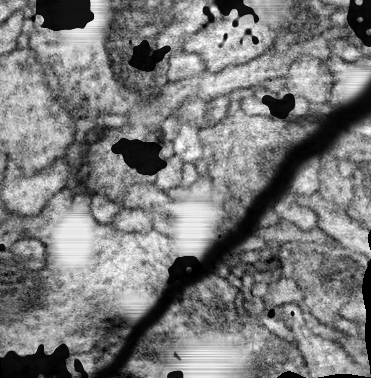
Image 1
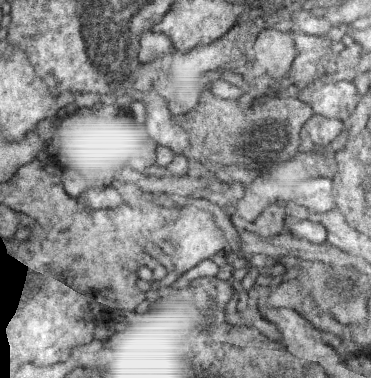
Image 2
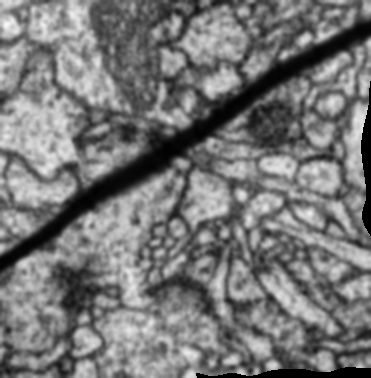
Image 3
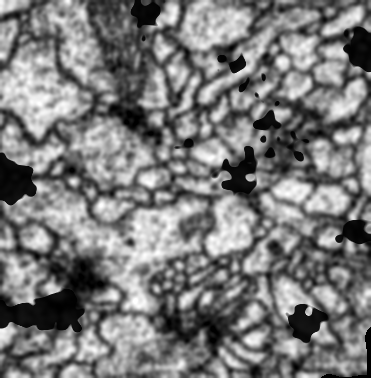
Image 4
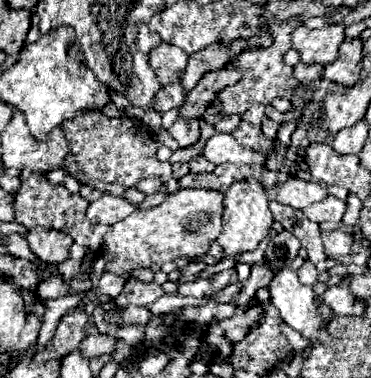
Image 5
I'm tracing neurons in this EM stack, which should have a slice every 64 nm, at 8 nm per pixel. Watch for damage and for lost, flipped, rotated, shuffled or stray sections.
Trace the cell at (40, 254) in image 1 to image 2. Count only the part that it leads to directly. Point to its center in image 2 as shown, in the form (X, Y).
(0, 219)

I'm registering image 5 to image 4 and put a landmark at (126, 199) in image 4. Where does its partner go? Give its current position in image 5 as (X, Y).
(125, 200)

